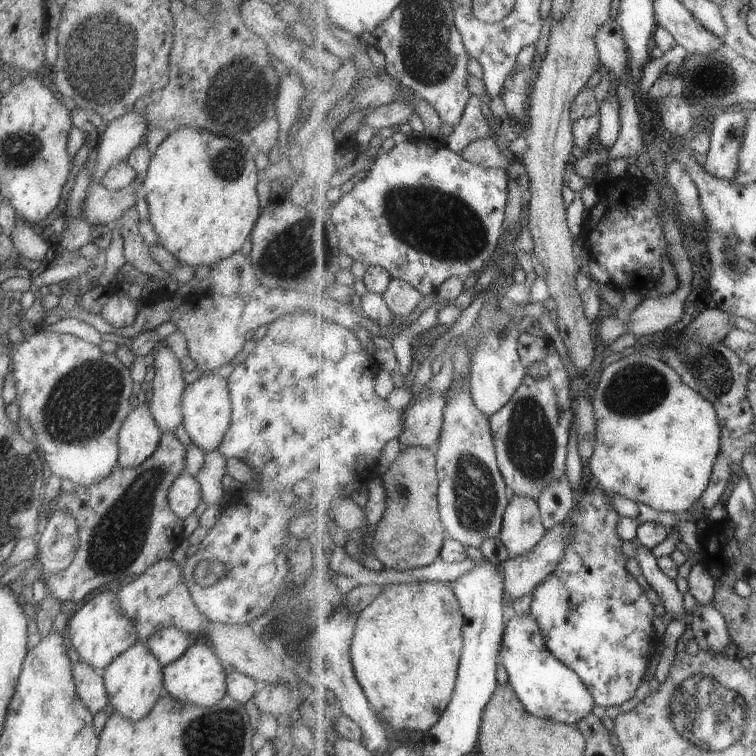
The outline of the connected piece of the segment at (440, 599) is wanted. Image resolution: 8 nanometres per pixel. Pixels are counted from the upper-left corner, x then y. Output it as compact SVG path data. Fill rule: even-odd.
M421 581L383 586L382 592L359 615L351 652L354 669L377 714L397 730L427 732L442 719L455 685L464 649L465 616L452 584Z

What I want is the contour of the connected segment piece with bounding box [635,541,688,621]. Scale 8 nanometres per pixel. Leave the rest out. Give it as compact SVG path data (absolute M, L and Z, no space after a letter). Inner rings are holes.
M639 541L636 543L640 547L635 558L639 562L639 566L646 580L657 592L665 611L669 612L673 619L684 621L688 612L685 610L683 592L677 588L677 582L670 576L667 576L658 567L658 558L655 557L655 554L651 553L651 549L648 549L645 545L641 545Z

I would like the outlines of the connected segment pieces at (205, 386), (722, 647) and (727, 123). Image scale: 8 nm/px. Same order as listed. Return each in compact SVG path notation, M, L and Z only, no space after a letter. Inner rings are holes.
M217 372L203 373L197 380L185 385L181 402L182 425L190 438L190 442L203 450L203 452L216 449L219 446L219 441L222 439L222 436L227 432L230 423L232 406L226 380Z
M697 605L691 616L691 626L700 649L724 653L732 642L727 619L714 606Z
M739 108L716 112L711 131L712 143L703 164L709 174L728 180L736 175L748 118L749 114Z

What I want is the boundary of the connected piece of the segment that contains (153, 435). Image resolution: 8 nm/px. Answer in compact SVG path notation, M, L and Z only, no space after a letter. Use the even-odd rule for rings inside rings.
M147 403L133 407L118 430L118 462L123 468L139 466L154 450L162 432Z

